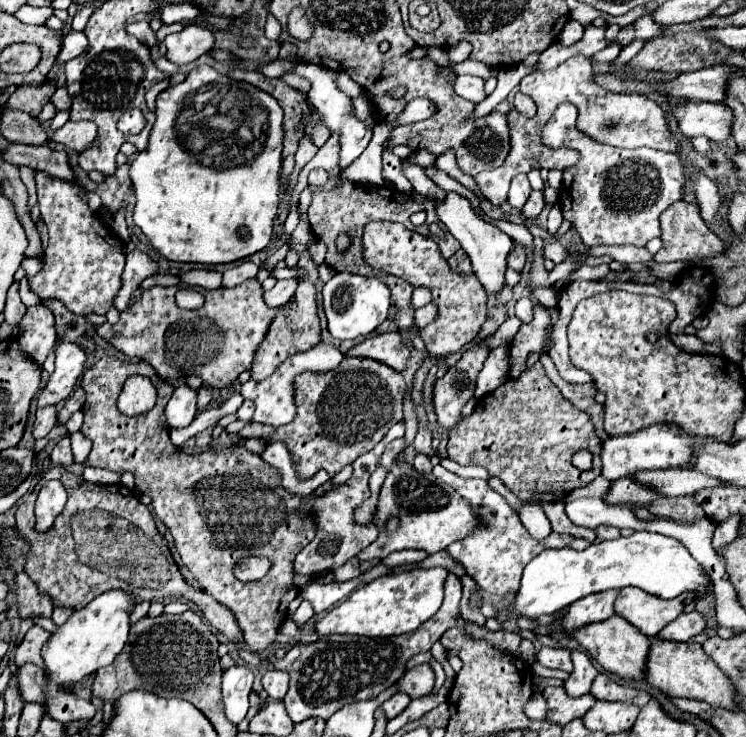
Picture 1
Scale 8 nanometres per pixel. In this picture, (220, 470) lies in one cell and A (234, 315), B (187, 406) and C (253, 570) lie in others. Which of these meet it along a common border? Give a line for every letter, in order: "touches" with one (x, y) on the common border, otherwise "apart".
A: touches (155, 371)
B: touches (164, 408)
C: touches (248, 557)

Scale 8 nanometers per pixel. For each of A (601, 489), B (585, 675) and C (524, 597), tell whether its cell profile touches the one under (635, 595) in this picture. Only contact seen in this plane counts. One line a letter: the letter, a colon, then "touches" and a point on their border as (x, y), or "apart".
A: apart
B: apart
C: touches (657, 595)

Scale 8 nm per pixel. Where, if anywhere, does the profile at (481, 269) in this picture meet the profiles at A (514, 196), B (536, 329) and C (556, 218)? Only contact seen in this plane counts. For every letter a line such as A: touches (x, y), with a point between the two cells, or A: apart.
A: apart
B: apart
C: apart

